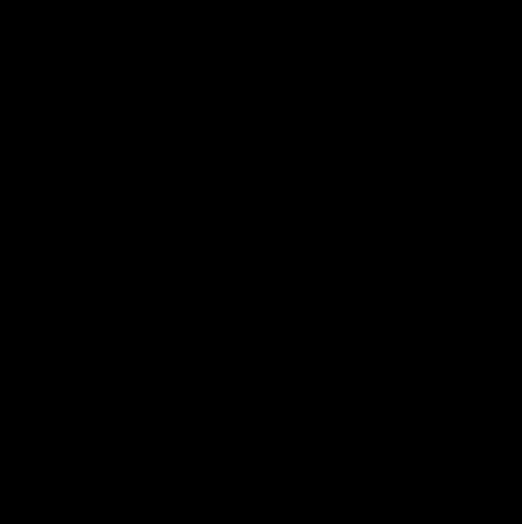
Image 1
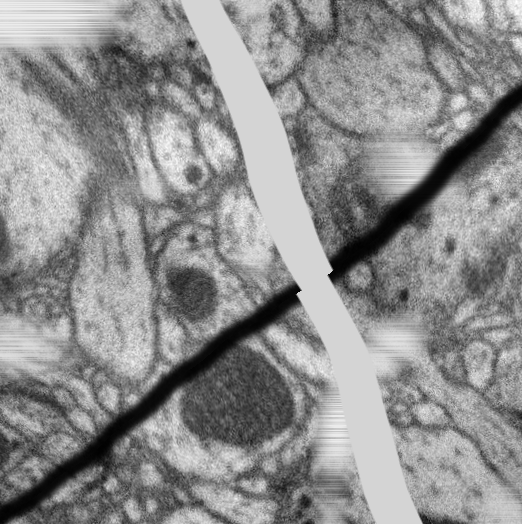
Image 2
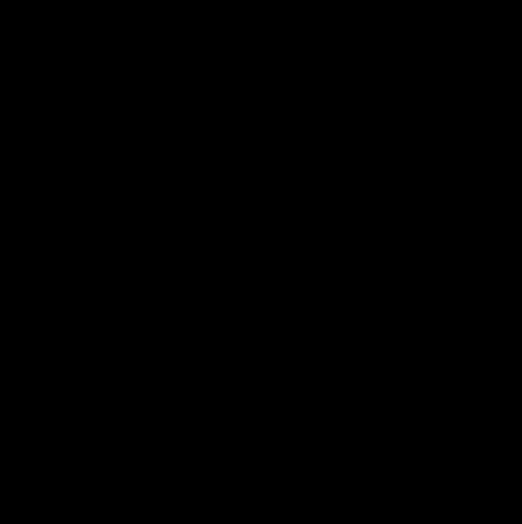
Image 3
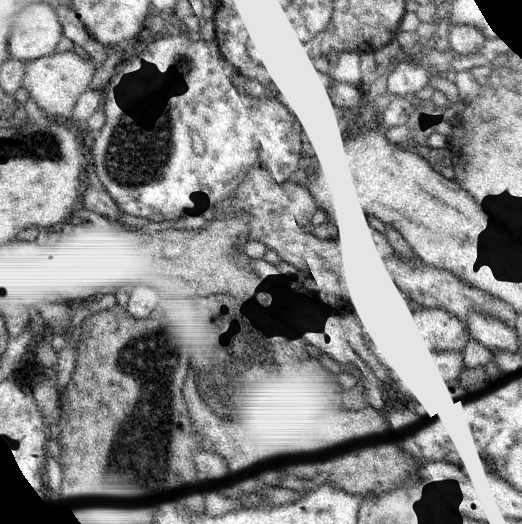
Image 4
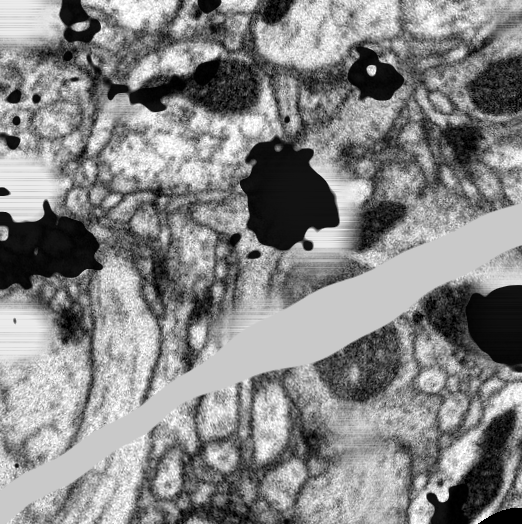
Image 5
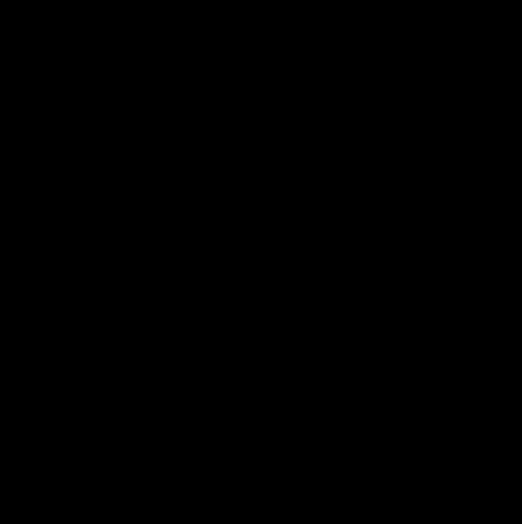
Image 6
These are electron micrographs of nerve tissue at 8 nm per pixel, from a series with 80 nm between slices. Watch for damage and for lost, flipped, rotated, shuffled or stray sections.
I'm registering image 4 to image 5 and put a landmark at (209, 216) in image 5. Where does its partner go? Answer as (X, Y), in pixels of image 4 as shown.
(247, 215)

